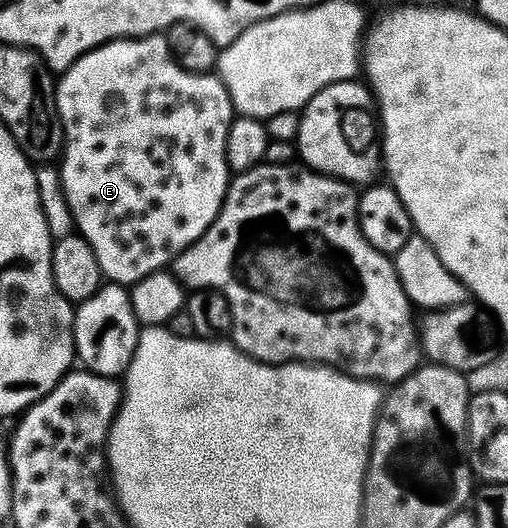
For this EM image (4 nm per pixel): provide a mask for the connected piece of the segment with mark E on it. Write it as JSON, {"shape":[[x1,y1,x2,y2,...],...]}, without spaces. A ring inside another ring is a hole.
{"shape":[[165,35,109,40,108,43,83,54,74,65,57,77,54,101,62,123,62,193,72,210,77,235,83,236,92,246,96,262,100,262,103,277,115,284,133,286,140,278,165,269,175,256,179,256,188,245,196,242,196,238,200,238,200,234,204,234,204,230,208,230,224,202,226,189,230,187,232,173,226,161,226,139,228,126,236,113,221,79,214,74,184,70,170,53]]}

